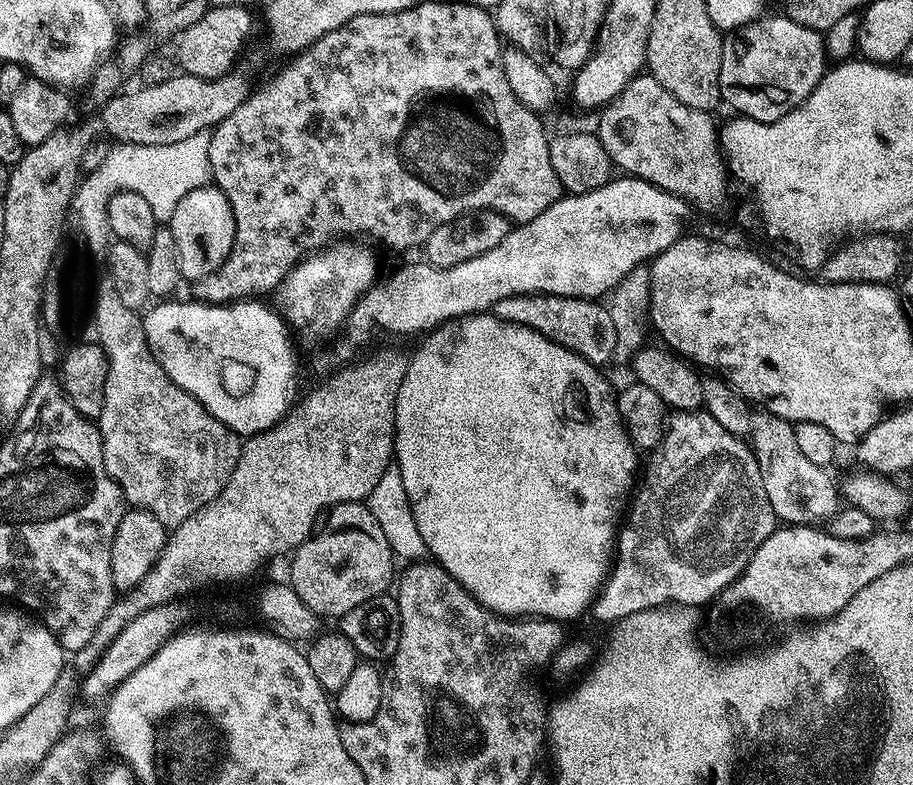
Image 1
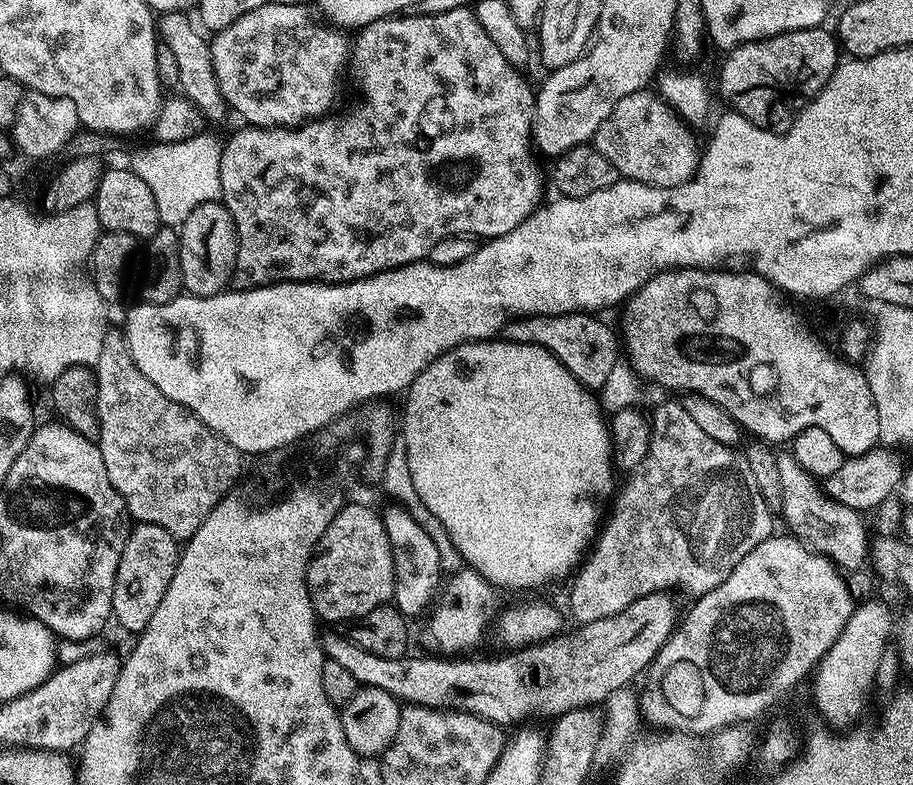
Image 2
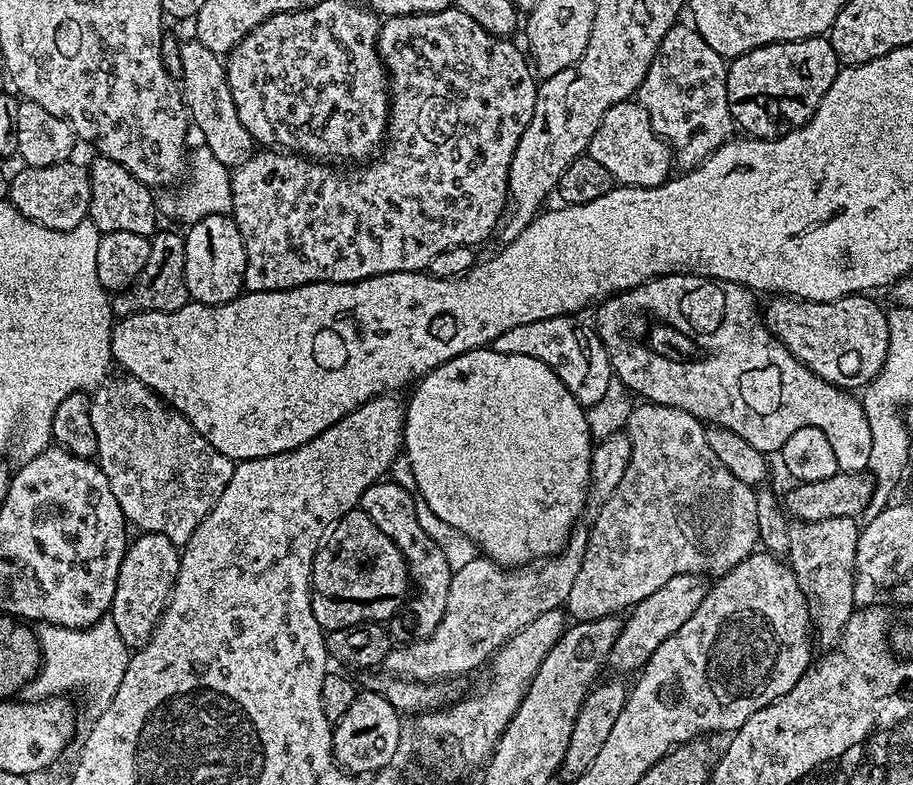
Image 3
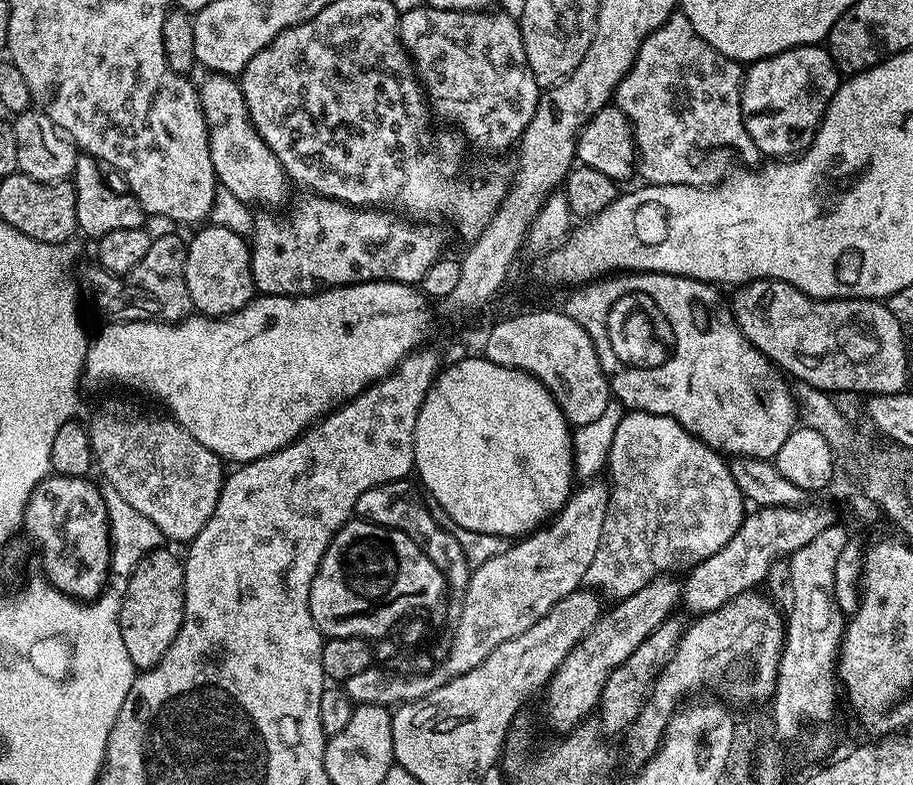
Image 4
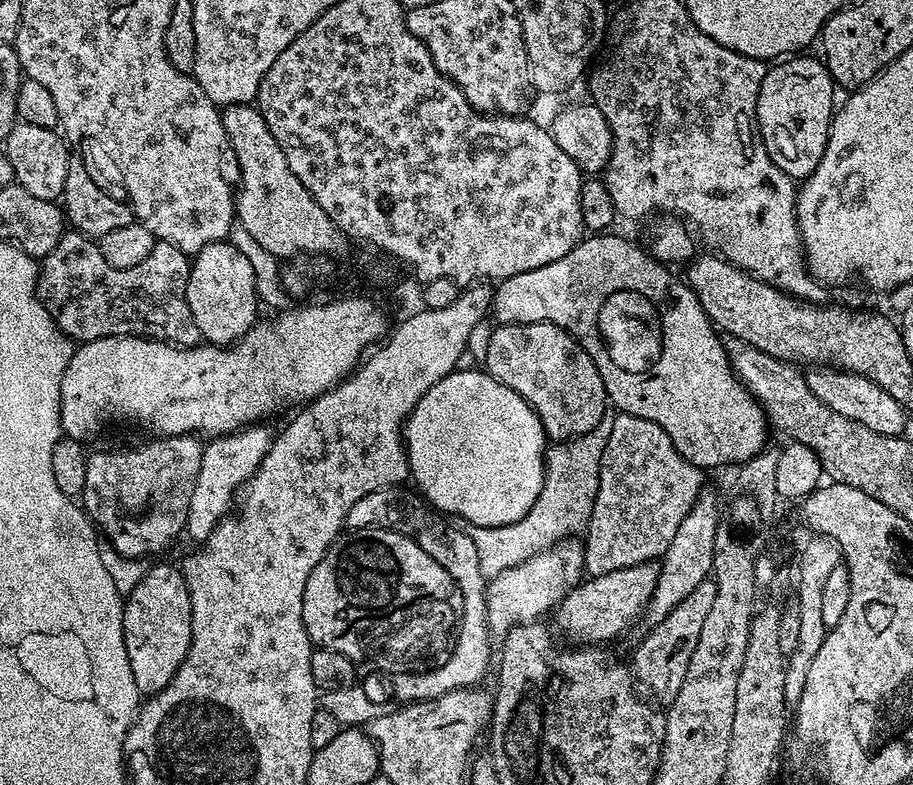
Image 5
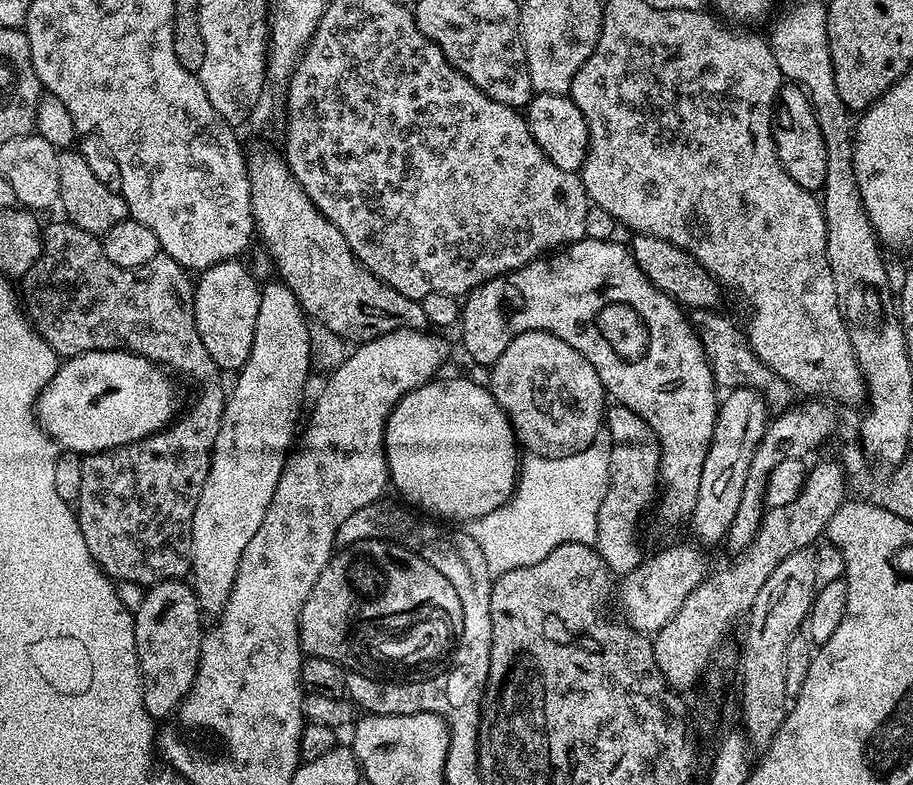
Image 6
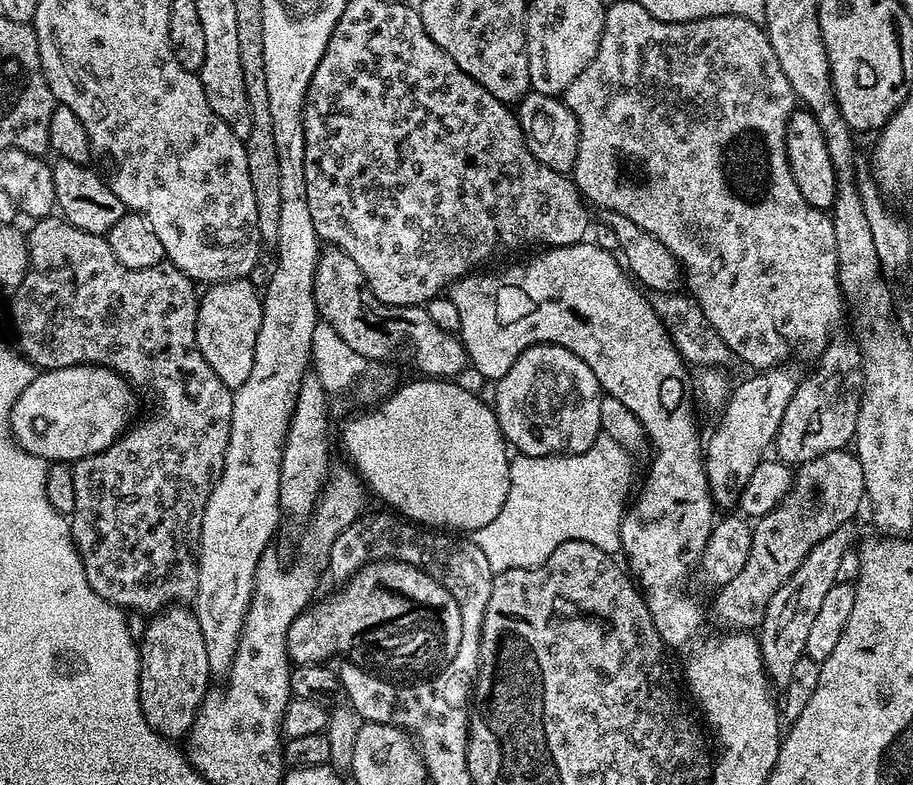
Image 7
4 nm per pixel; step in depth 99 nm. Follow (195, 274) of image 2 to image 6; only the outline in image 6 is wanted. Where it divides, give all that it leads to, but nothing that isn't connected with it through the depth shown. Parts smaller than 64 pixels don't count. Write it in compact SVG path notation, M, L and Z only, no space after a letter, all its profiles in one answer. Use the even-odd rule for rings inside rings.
M239 259L227 260L215 264L199 273L194 284L196 297L194 298L194 314L196 315L196 329L202 338L202 346L206 346L206 354L215 362L217 369L233 368L239 370L250 358L250 350L254 346L254 322L258 322L258 302L262 291L251 267Z

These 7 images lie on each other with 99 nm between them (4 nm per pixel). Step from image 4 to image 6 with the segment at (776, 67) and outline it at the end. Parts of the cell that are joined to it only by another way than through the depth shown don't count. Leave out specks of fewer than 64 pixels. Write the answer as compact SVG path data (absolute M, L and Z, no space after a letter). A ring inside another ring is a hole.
M781 87L774 109L772 136L786 174L790 174L790 178L794 178L794 182L807 192L819 193L826 182L826 146L822 142L822 130L818 130L818 118L812 113L812 103L801 88Z

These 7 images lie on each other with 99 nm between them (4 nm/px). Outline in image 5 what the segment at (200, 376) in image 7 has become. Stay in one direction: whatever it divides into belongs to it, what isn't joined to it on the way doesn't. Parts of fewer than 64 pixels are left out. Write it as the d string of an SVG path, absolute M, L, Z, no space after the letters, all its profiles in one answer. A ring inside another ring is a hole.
M65 231L63 238L39 261L36 294L44 309L54 318L57 326L74 342L87 342L107 336L148 336L151 340L167 340L169 344L191 346L201 343L202 337L186 302L186 282L190 267L189 253L178 250L165 240L157 240L154 250L146 254L138 266L118 270L102 258L99 243L82 232ZM195 435L156 438L153 444L128 448L125 452L96 452L88 456L86 486L82 507L101 533L108 535L112 548L120 556L140 556L143 552L160 552L185 531L190 494L200 473L204 444Z

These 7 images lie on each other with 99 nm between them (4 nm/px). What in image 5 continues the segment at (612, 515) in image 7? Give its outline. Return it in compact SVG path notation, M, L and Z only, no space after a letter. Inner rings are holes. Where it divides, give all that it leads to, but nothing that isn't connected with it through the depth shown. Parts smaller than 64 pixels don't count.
M605 414L594 430L547 449L544 488L532 509L521 520L500 527L482 527L469 523L463 527L466 536L477 547L478 563L486 580L525 563L532 555L556 546L565 537L575 537L575 532L587 525L598 494L600 463L610 438L610 426L614 426L614 415Z

